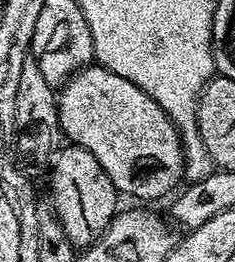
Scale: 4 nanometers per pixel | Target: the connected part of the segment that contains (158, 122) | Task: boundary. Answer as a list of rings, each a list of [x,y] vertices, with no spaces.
[[[88,65],[63,84],[57,98],[59,131],[67,134],[74,146],[89,149],[89,153],[97,157],[101,169],[109,173],[109,181],[113,181],[116,191],[124,196],[132,195],[135,199],[159,199],[162,195],[170,196],[180,186],[183,179],[183,142],[179,139],[179,130],[165,109],[161,109],[149,93],[137,89],[133,81],[125,81],[125,77],[117,77],[117,73],[104,67]]]

